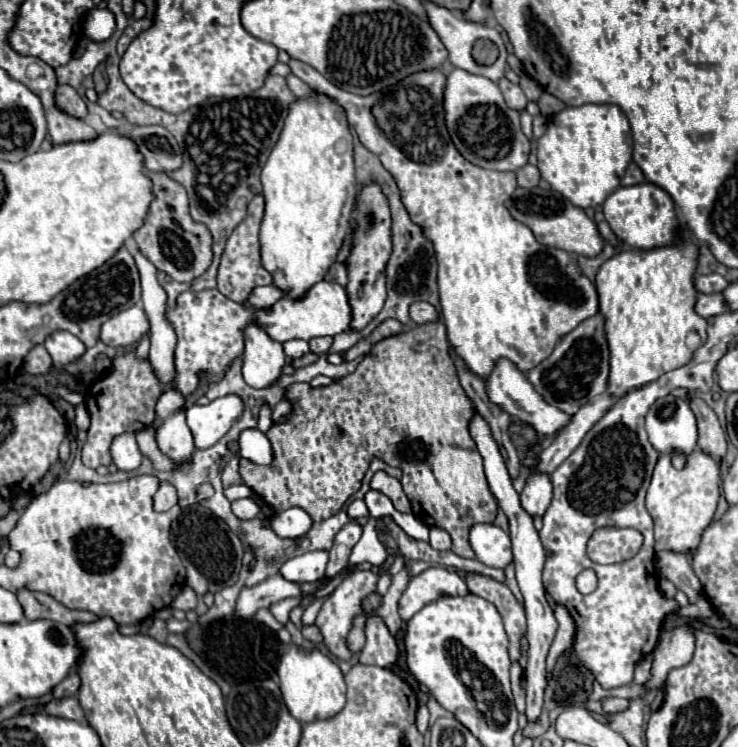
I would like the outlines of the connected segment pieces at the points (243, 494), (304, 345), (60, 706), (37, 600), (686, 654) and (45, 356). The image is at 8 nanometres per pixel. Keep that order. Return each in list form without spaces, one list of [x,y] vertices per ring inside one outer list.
[[[244,484],[232,485],[224,490],[224,495],[232,502],[237,499],[251,497],[251,489]]]
[[[293,339],[293,341],[285,341],[283,343],[283,349],[285,349],[285,355],[287,357],[297,359],[297,357],[309,353],[309,343],[303,341],[303,339]]]
[[[63,697],[63,699],[53,699],[45,705],[45,711],[49,715],[57,715],[57,717],[65,717],[65,719],[73,719],[77,723],[87,723],[85,713],[79,705],[79,701],[75,697]]]
[[[19,589],[17,591],[17,599],[19,599],[21,607],[23,607],[23,613],[25,613],[25,619],[27,621],[49,619],[49,621],[59,621],[59,623],[65,623],[65,625],[73,625],[77,621],[89,623],[89,621],[95,621],[97,619],[93,613],[67,609],[65,605],[61,605],[59,601],[55,601],[47,593]]]
[[[681,625],[671,631],[661,631],[657,647],[653,649],[653,665],[651,677],[643,685],[645,691],[655,691],[663,687],[667,673],[675,667],[683,667],[691,661],[695,649],[695,637],[691,625]]]
[[[35,345],[23,361],[23,369],[31,375],[43,375],[51,369],[51,365],[53,365],[51,355],[47,353],[47,349],[43,345]]]

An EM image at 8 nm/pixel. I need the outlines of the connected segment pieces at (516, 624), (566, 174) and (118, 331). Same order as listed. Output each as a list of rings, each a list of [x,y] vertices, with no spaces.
[[[465,573],[465,583],[469,593],[479,595],[493,603],[503,617],[505,631],[509,635],[509,657],[519,661],[521,657],[521,639],[525,637],[525,611],[523,605],[515,599],[505,583],[499,583],[481,573]]]
[[[617,105],[565,107],[549,119],[547,131],[537,141],[537,167],[549,185],[573,205],[587,209],[601,205],[617,187],[631,161],[633,139],[627,117]]]
[[[135,305],[129,307],[101,325],[101,341],[105,345],[133,345],[149,331],[149,321],[145,311]]]

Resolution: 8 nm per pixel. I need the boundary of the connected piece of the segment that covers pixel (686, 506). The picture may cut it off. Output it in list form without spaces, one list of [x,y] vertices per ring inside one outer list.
[[[695,449],[687,455],[683,469],[675,469],[671,457],[673,453],[659,455],[651,485],[647,489],[647,511],[655,523],[655,551],[671,549],[679,553],[693,553],[693,549],[697,549],[701,541],[703,529],[711,523],[721,499],[719,465],[709,453],[701,449]]]

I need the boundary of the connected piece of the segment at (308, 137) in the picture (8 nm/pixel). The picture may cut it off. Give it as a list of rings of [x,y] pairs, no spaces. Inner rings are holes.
[[[323,93],[295,99],[289,105],[279,141],[263,167],[261,183],[265,197],[263,267],[273,273],[273,285],[285,289],[289,297],[301,297],[335,263],[355,205],[353,137],[345,109]]]

